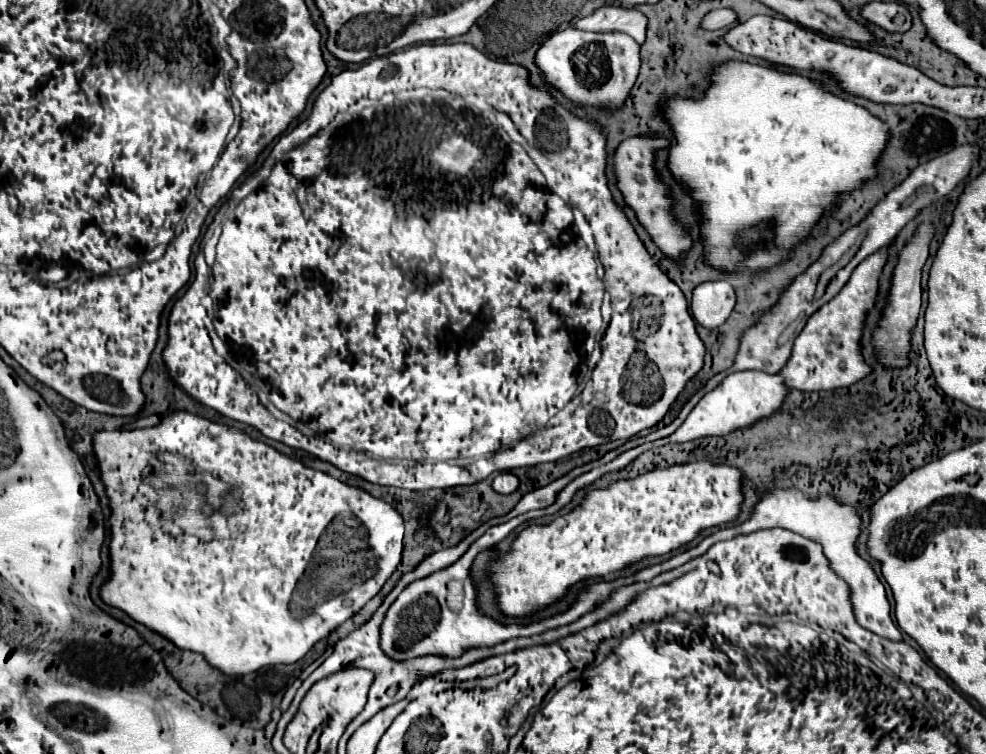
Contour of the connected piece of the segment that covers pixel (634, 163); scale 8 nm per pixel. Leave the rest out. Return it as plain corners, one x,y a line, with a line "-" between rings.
631,138
625,140
617,152
615,152
615,172
619,180
619,190
625,196
625,202
635,210
639,222
649,230
653,236
653,242
669,256
669,258
679,258
679,254
687,248
691,248
691,238
673,224
673,218
669,214
669,204
671,200
667,198
667,186
655,180
655,170
653,170
653,150
667,146
669,142
663,138
649,140
649,138

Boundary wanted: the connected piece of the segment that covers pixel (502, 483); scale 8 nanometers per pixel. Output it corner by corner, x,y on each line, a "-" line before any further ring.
509,472
497,474
495,480
493,480
493,488
499,494
511,494
511,492
515,492
519,488
519,478
515,474
509,474

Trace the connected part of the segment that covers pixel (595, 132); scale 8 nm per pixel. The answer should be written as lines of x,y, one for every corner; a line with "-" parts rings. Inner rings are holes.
426,42
426,43
421,43
421,44
416,44
416,45
413,45
413,46
411,46
411,47
409,47
409,48
407,48
407,49
405,49
405,50
400,50
400,51
398,51
398,52
395,52
395,53
393,53
393,54
391,54
391,55
389,55
389,56
383,56
383,58
374,58
374,59
371,59
371,60
370,60
370,61
369,61
369,64
365,64
365,66
361,66
361,68
358,68
358,69
357,69
357,70
345,70
345,71
343,71
343,72
341,72
341,74
337,74
337,75
336,75
336,76
333,76
333,78
332,78
332,80
331,80
331,83
330,83
330,84
329,84
329,85
328,85
328,86
327,86
327,87
326,87
326,88
325,88
325,89
324,89
324,90
323,90
323,91
322,91
322,92
321,92
321,93
320,93
320,94
319,94
319,96
318,96
318,97
317,97
317,99
316,99
316,100
315,100
315,103
314,103
314,105
313,105
313,108
312,108
312,111
311,111
311,114
310,114
310,115
309,115
309,117
308,117
308,118
307,118
307,119
306,119
306,120
304,120
304,121
302,121
302,122
299,122
299,123
298,123
298,125
297,125
297,126
296,126
296,127
295,127
295,128
294,128
294,129
293,129
293,130
292,130
292,131
290,131
290,132
289,132
289,133
287,133
287,134
285,134
285,135
282,135
282,136
280,136
280,138
279,138
279,139
278,139
278,141
277,141
277,144
275,144
275,145
274,145
274,146
273,146
273,149
272,149
272,151
271,151
271,153
270,153
270,154
269,154
269,156
268,156
268,157
267,157
267,159
266,159
266,160
265,160
265,162
264,162
264,164
263,164
263,170
268,170
268,172
270,172
270,174
271,174
271,176
269,176
269,178
267,178
267,180
263,180
263,182
261,182
261,184
259,184
259,186
257,186
257,188
255,188
255,190
253,190
253,192
251,192
251,194
249,194
249,196
247,196
247,198
245,198
245,200
241,200
241,204
239,204
239,206
237,206
237,208
235,208
235,210
233,210
233,212
231,212
231,214
229,214
229,218
227,218
227,222
225,222
225,224
223,224
223,232
221,232
221,229
217,229
217,230
215,230
215,231
214,231
214,233
213,233
213,235
212,235
212,237
211,237
211,238
210,238
210,239
209,239
209,240
208,240
208,241
207,241
207,242
206,242
206,244
205,244
205,245
204,245
204,248
203,248
203,253
202,253
202,251
199,251
199,252
198,252
198,253
197,253
197,254
198,254
198,259
197,259
197,260
198,260
198,261
197,261
197,260
196,260
196,258
195,258
195,262
194,262
194,264
195,264
195,270
196,270
196,276
195,276
195,280
193,280
193,284
191,284
191,286
189,286
189,288
188,288
188,290
187,290
187,292
186,292
186,293
185,293
185,294
184,294
184,296
181,296
181,300
189,300
189,302
191,302
191,304
187,304
187,306
185,306
185,312
176,312
176,311
175,311
175,309
174,309
174,308
175,308
175,306
173,306
173,309
172,309
172,310
171,310
171,313
170,313
170,316
169,316
169,340
167,340
167,346
165,346
165,350
163,350
163,362
165,362
165,366
167,366
167,374
169,374
169,378
171,378
171,380
173,380
173,382
175,382
175,386
179,386
179,388
181,388
181,390
183,390
183,392
185,392
185,394
189,394
189,396
191,396
191,398
193,398
193,400
197,400
197,402
199,402
199,404
203,404
203,406
209,406
209,408
213,408
213,410
217,410
217,412
219,412
219,414
223,414
223,416
227,416
227,418
231,418
231,420
235,420
235,422
243,422
243,424
247,424
247,426
253,426
253,428
257,428
257,430
259,430
259,432
261,432
261,434
263,434
263,436
267,436
267,438
271,438
271,440
277,440
277,442
283,442
283,444
291,444
291,448
297,448
297,450
305,450
305,452
309,452
309,454
313,454
313,456
317,456
317,458
321,458
321,460
327,460
327,462
329,462
329,464
333,464
333,466
337,466
337,468
339,468
339,470
343,470
343,472
349,472
349,474
355,474
355,476
359,476
359,478
363,478
363,480
367,480
367,482
371,482
371,484
381,484
381,486
397,486
397,488
407,488
407,490
431,490
431,488
451,488
451,486
465,486
465,484
475,484
475,482
479,482
479,480
481,480
481,476
489,476
489,474
493,474
493,472
503,472
503,471
507,471
507,470
511,470
511,469
513,469
513,468
515,468
515,467
519,467
519,468
520,468
520,467
529,467
529,466
535,466
535,464
541,464
541,462
557,462
557,460
561,460
561,458
567,458
567,456
571,456
571,454
575,454
575,452
579,452
579,450
583,450
583,448
595,448
595,446
601,446
601,444
605,444
605,442
613,442
613,440
623,440
623,442
627,442
627,440
629,440
629,438
633,438
633,436
637,436
637,434
639,434
639,432
641,432
641,430
645,430
645,428
653,428
653,426
657,426
657,424
659,424
659,422
661,422
661,420
663,420
663,418
665,418
665,414
667,414
667,412
669,412
669,408
671,408
671,404
673,404
673,402
675,402
675,400
677,400
677,398
679,398
679,394
681,394
681,392
683,392
683,390
685,390
685,386
687,386
687,382
689,382
689,380
691,380
691,378
695,378
695,376
697,376
697,372
699,372
699,370
701,370
701,368
703,368
703,364
705,364
705,344
703,344
703,342
701,342
701,338
699,338
699,334
697,334
697,326
695,326
695,320
693,320
693,318
691,318
691,314
689,314
689,306
687,306
687,300
685,300
685,294
683,294
683,292
681,292
681,290
679,290
679,286
677,286
677,284
675,284
675,282
671,282
671,280
669,280
669,278
667,278
667,276
665,276
665,272
661,272
661,270
659,270
659,264
657,264
657,262
655,262
655,260
653,260
653,258
651,258
651,256
649,256
649,252
647,252
647,250
645,250
645,246
643,246
643,242
641,242
641,240
639,240
639,236
637,236
637,232
635,232
635,228
633,228
633,224
631,224
631,222
629,222
629,218
627,218
627,216
625,216
625,212
623,212
623,210
621,210
621,208
619,208
619,206
617,206
617,204
615,204
615,200
613,200
613,194
611,194
611,190
609,190
609,184
607,184
607,172
605,172
605,170
607,170
607,136
605,136
605,132
603,132
603,126
601,126
601,124
597,124
597,122
593,122
593,120
587,120
587,118
577,118
577,116
575,116
575,114
573,114
573,112
571,112
571,110
569,110
569,108
565,108
565,106
563,106
563,104
561,104
561,102
559,102
559,100
557,100
557,98
555,98
555,96
553,96
553,94
551,94
551,92
549,92
549,90
547,90
547,88
537,88
537,86
533,86
533,84
531,84
531,82
529,82
529,70
527,70
527,68
521,68
521,66
519,66
519,64
505,64
505,62
499,62
499,60
493,60
493,58
489,58
489,56
485,56
485,54
483,54
483,52
477,52
477,48
473,48
473,46
471,46
471,44
465,44
465,43
449,43
449,44
446,44
446,43
440,43
440,42
435,42
435,43
434,43
434,42
-
485,102
487,102
487,103
489,103
489,104
491,104
491,106
493,106
493,108
495,108
495,110
497,110
497,111
500,111
500,112
505,112
505,114
507,114
507,116
509,116
509,118
511,118
511,120
513,120
513,122
515,122
515,126
517,126
517,128
519,128
519,132
521,132
521,136
523,136
523,138
525,138
525,140
527,140
527,145
526,145
526,147
525,147
525,149
526,149
526,151
527,151
527,152
528,152
528,153
530,153
530,155
529,155
529,156
530,156
530,157
531,157
531,158
529,158
529,156
527,156
527,152
525,152
525,150
523,150
523,146
519,146
519,144
513,144
513,142
511,142
511,138
505,138
505,140
503,140
503,144
505,144
505,146
503,146
503,148
501,148
501,144
499,144
499,142
497,142
497,138
495,138
495,136
505,136
505,134
507,134
507,132
503,132
503,128
499,128
499,126
497,126
497,124
495,124
495,120
493,120
493,116
487,116
487,114
485,114
485,112
483,112
483,110
482,110
482,109
483,109
483,107
484,107
484,103
485,103
-
549,130
561,130
561,134
563,134
563,142
559,142
559,140
557,140
557,142
553,142
553,140
551,140
551,134
549,134
-
301,132
317,132
317,136
311,136
311,138
309,138
309,140
305,140
305,142
299,142
299,146
297,146
297,148
295,148
295,146
293,146
293,142
295,142
295,140
297,140
297,138
301,138
-
417,168
441,168
441,172
453,172
453,176
441,176
441,172
429,172
429,176
425,176
425,172
421,172
421,176
417,176
-
562,193
567,193
567,194
568,194
568,196
569,196
569,201
568,201
568,204
563,204
563,200
561,200
561,198
562,198
-
583,238
584,238
584,240
585,240
585,242
586,242
586,243
588,243
588,244
589,244
589,246
592,246
592,248
594,248
594,249
596,249
596,250
597,250
597,254
598,254
598,259
599,259
599,260
601,260
601,264
603,264
603,268
605,268
605,278
603,278
603,282
605,282
605,287
604,287
604,284
603,284
603,282
601,282
601,280
599,280
599,278
597,278
597,264
595,264
595,256
593,256
593,252
591,252
591,250
589,250
589,248
587,248
587,244
585,244
585,242
583,242
-
208,293
209,293
209,294
211,294
211,298
213,298
213,302
215,302
215,306
213,306
213,308
215,308
215,316
212,316
212,317
213,317
213,322
212,322
212,320
205,320
205,326
206,326
206,328
207,328
207,330
208,330
208,333
209,333
209,334
207,334
207,330
205,330
205,326
203,326
203,322
199,322
199,321
201,321
201,320
203,320
203,319
202,319
202,317
203,317
203,316
204,316
204,317
205,317
205,315
206,315
206,314
205,314
205,313
206,313
206,312
205,312
205,308
203,308
203,307
204,307
204,305
203,305
203,304
202,304
202,300
203,300
203,298
205,298
205,296
206,296
206,295
208,295
-
601,314
602,314
602,318
603,318
603,327
602,327
602,329
601,329
601,332
602,332
602,333
601,333
601,335
602,335
602,334
603,334
603,333
604,333
604,332
605,332
605,330
606,330
606,329
607,329
607,327
608,327
608,325
609,325
609,330
607,330
607,332
605,332
605,336
603,336
603,340
601,340
601,350
603,350
603,358
601,358
601,362
599,362
599,364
597,364
597,368
595,368
595,370
593,370
593,378
591,378
591,386
587,386
587,388
585,388
585,390
583,390
583,392
581,392
581,394
579,394
579,396
574,396
574,397
573,397
573,394
575,394
575,390
577,390
577,374
579,374
579,364
581,364
581,360
583,360
583,358
587,358
587,356
589,356
589,354
591,354
591,352
593,352
593,348
595,348
595,344
597,344
597,334
599,334
599,318
601,318
-
229,346
233,346
233,348
243,348
243,350
245,350
245,354
249,354
249,360
247,360
247,364
246,364
246,360
242,360
242,359
239,359
239,360
238,360
238,359
235,359
235,358
233,358
233,356
232,356
232,355
231,355
231,353
229,353
229,352
230,352
230,349
229,349
-
225,361
226,361
226,362
227,362
227,363
228,363
228,364
229,364
229,365
231,365
231,366
232,366
232,367
233,367
233,368
234,368
234,369
235,369
235,370
236,370
236,371
237,371
237,372
238,372
238,373
239,373
239,374
245,374
245,377
244,377
244,378
245,378
245,379
246,379
246,381
247,381
247,382
248,382
248,383
249,383
249,384
250,384
250,385
252,385
252,384
253,384
253,383
254,383
254,378
255,378
255,384
257,384
257,388
261,388
261,390
263,390
263,392
267,392
267,394
269,394
269,400
271,400
271,402
273,402
273,404
275,404
275,407
276,407
276,408
277,408
277,409
278,409
278,411
279,411
279,412
280,412
280,413
279,413
279,415
274,415
274,414
272,414
272,413
270,413
270,412
269,412
269,411
268,411
268,409
267,409
267,408
266,408
266,407
265,407
265,406
263,406
263,404
261,404
261,402
259,402
259,396
257,396
257,394
255,394
255,392
253,392
253,390
251,390
251,386
247,386
247,382
245,382
245,380
243,380
243,378
241,378
241,376
239,376
239,374
237,374
237,372
235,372
235,370
233,370
233,368
231,368
231,366
227,366
227,364
225,364

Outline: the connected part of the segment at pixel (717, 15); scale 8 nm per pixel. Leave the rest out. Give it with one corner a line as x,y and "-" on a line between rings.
725,8
725,10
709,12
701,26
705,30
719,30
719,28
727,28
729,24
735,24
735,22
737,22
737,12
733,12
731,8

